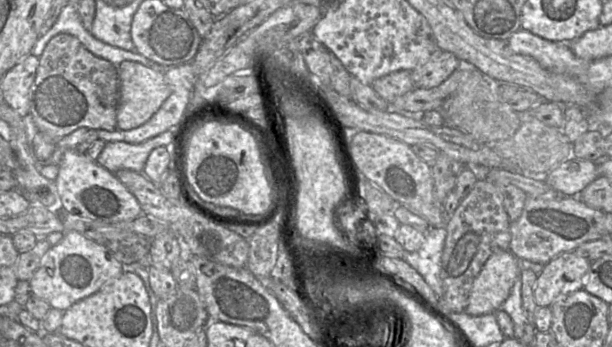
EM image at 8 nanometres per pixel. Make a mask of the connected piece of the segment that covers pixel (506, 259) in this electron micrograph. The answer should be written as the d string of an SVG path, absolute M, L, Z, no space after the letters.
M510 250L492 254L474 281L465 312L480 316L501 309L518 276L520 260Z

